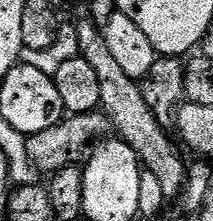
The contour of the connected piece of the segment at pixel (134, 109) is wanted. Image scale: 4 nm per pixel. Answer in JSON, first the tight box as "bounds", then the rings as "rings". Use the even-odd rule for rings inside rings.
{"bounds":[74,21,189,199],"rings":[[[84,21],[74,29],[74,44],[76,43],[79,56],[94,67],[94,76],[98,79],[98,95],[100,96],[99,112],[104,114],[105,122],[110,126],[117,138],[125,141],[134,151],[141,166],[150,175],[158,179],[162,186],[162,195],[166,199],[179,198],[183,194],[184,186],[188,178],[189,166],[184,165],[184,157],[176,150],[177,142],[160,126],[157,114],[153,106],[148,104],[146,93],[138,86],[137,78],[126,75],[116,60],[112,58],[110,50],[106,48],[106,41],[99,24],[92,21]]]}

